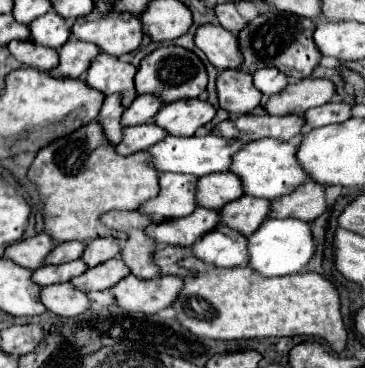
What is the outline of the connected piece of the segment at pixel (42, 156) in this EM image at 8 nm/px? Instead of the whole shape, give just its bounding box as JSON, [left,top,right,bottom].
[28,120,158,242]

